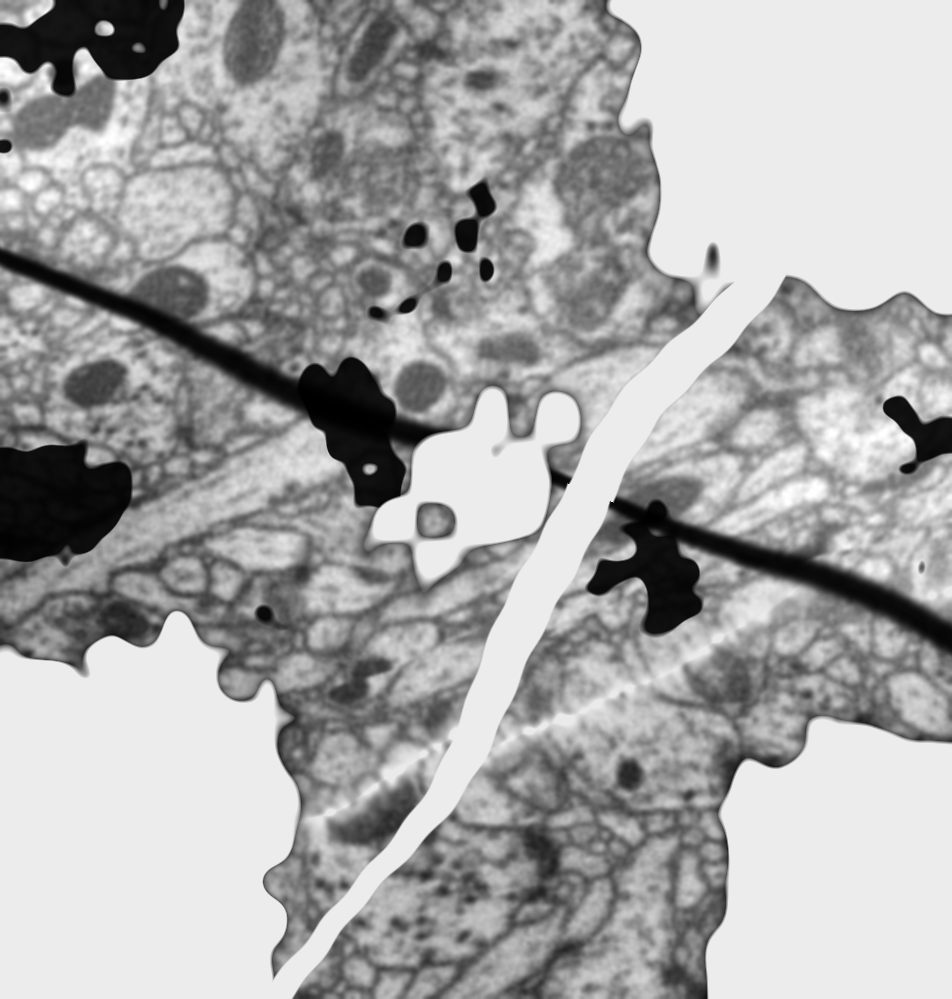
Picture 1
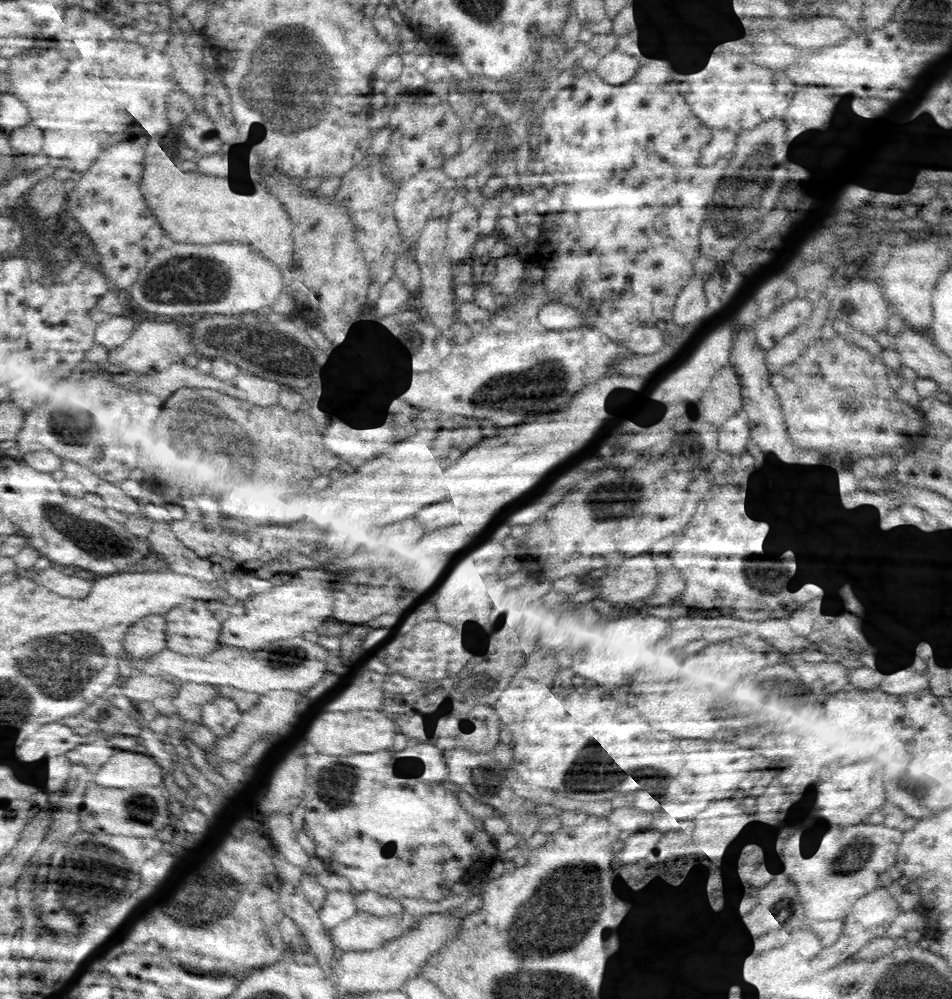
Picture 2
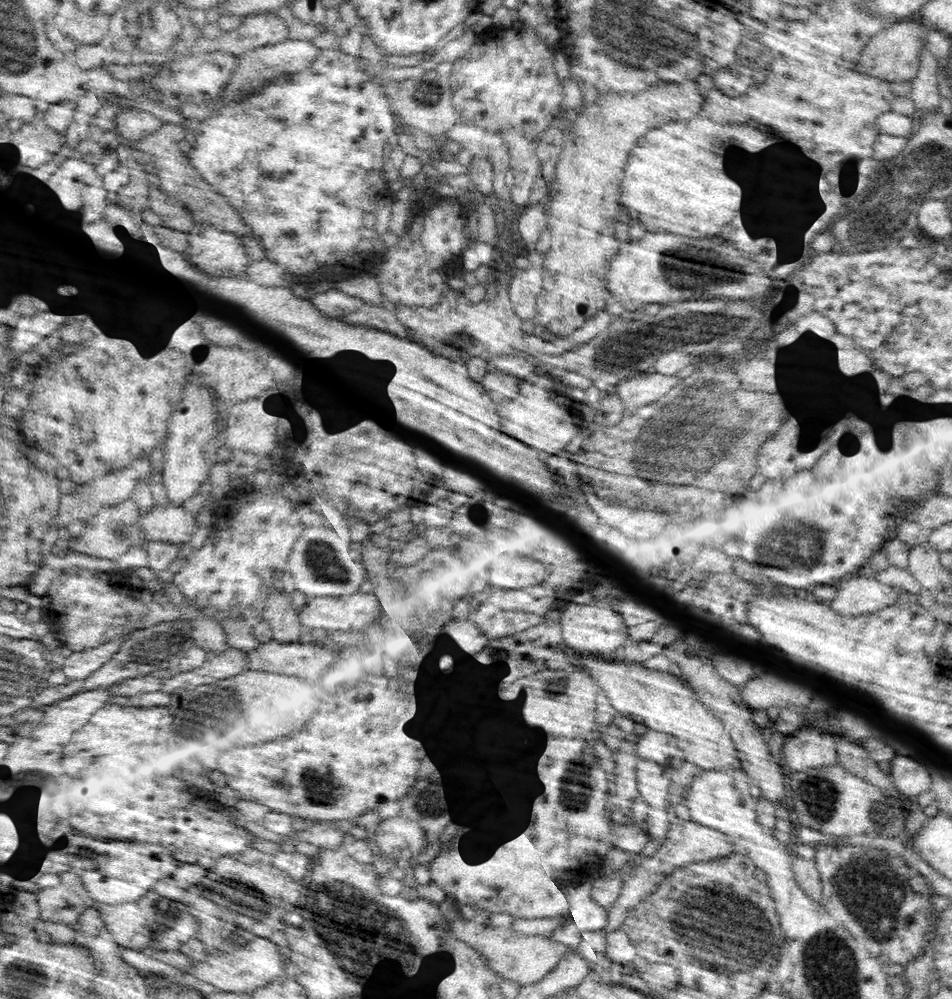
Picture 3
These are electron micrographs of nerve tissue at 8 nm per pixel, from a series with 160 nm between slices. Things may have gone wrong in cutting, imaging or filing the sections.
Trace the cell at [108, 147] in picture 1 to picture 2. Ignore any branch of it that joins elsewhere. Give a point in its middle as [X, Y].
[81, 83]

